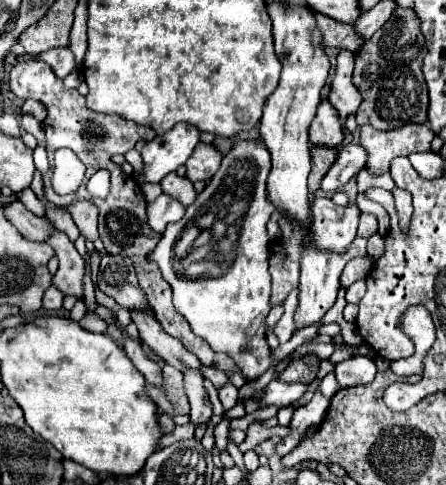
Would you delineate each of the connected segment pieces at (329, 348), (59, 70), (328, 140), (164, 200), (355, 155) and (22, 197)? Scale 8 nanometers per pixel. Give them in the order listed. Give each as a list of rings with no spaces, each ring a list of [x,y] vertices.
[[[316,343],[316,345],[304,345],[304,347],[300,347],[300,349],[296,349],[296,355],[294,355],[294,359],[296,357],[302,357],[302,355],[306,355],[306,353],[314,353],[316,357],[320,357],[320,359],[328,359],[332,353],[334,353],[334,345],[332,343]]]
[[[64,47],[64,49],[50,49],[50,51],[44,51],[42,55],[38,56],[30,54],[19,55],[17,61],[30,61],[33,59],[46,61],[52,67],[52,71],[56,73],[58,79],[64,79],[76,67],[74,55],[72,55],[72,51],[68,47]]]
[[[322,101],[318,107],[318,113],[310,125],[310,145],[314,147],[330,147],[334,151],[340,151],[342,147],[342,129],[340,119],[334,107],[328,101]]]
[[[164,193],[156,199],[156,201],[150,201],[146,205],[146,215],[148,215],[148,225],[150,229],[154,229],[156,233],[164,233],[166,225],[168,223],[174,223],[174,221],[180,221],[184,217],[184,207],[182,203],[174,201],[172,197],[166,197]]]
[[[346,145],[336,157],[336,163],[330,167],[330,171],[322,179],[322,191],[334,193],[342,189],[360,169],[364,169],[368,161],[368,153],[362,145]]]
[[[31,188],[19,192],[18,198],[32,213],[39,217],[45,216],[45,206],[43,206]]]

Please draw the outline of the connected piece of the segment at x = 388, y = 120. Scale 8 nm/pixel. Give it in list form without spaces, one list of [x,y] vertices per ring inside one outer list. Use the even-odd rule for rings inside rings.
[[[398,9],[392,19],[380,27],[356,53],[354,85],[358,85],[364,101],[356,111],[356,123],[372,125],[380,131],[392,131],[408,123],[426,123],[428,89],[422,77],[422,57],[426,55],[420,21],[414,11]]]

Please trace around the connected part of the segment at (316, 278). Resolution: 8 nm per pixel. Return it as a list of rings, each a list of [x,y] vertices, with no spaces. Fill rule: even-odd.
[[[356,237],[354,243],[348,247],[346,253],[338,255],[338,253],[322,253],[316,249],[306,249],[302,253],[302,275],[300,275],[300,295],[298,295],[298,307],[294,313],[294,329],[300,331],[304,327],[314,325],[316,321],[320,321],[324,317],[324,313],[334,305],[336,301],[336,293],[340,289],[340,275],[344,265],[354,259],[354,257],[364,257],[366,255],[366,239],[364,237]]]

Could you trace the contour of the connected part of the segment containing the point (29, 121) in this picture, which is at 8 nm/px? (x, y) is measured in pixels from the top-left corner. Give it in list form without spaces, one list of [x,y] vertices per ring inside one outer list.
[[[22,115],[22,127],[24,127],[24,131],[32,133],[40,143],[44,143],[44,129],[42,129],[42,123],[38,123],[32,115]]]

